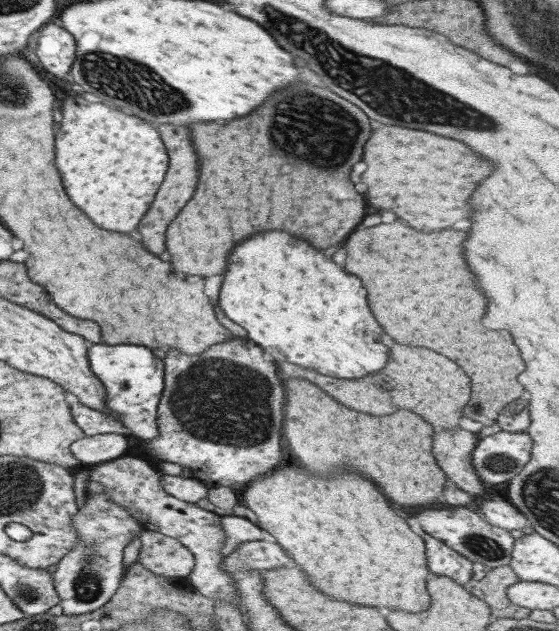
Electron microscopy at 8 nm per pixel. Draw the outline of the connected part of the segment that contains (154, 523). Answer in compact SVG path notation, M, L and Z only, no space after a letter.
M123 455L113 461L90 467L89 474L88 481L101 482L104 491L112 496L115 503L124 507L142 525L143 530L155 530L177 538L194 553L194 569L187 579L196 592L213 601L233 603L241 609L235 581L231 574L222 569L225 558L221 547L226 533L217 514L166 493L160 482L161 471L143 457Z

